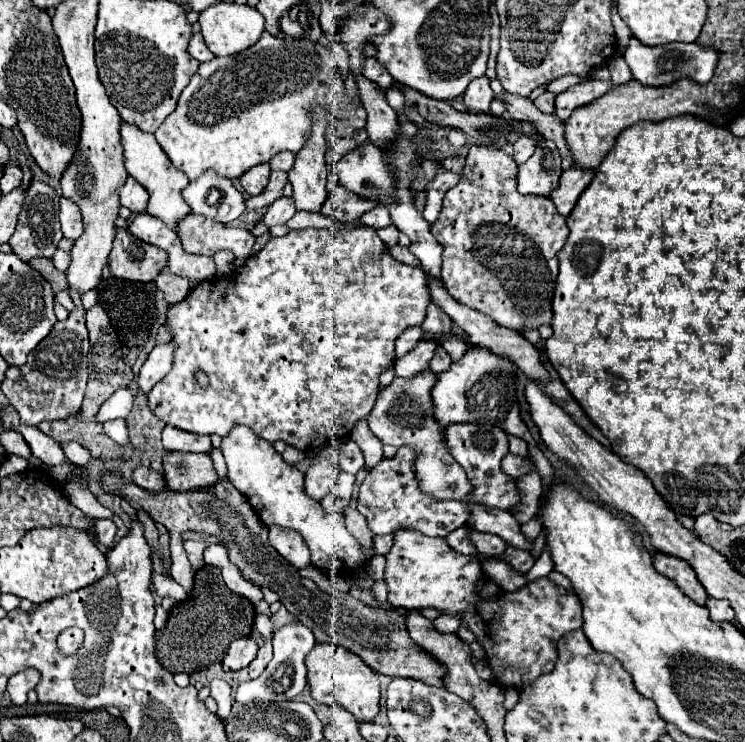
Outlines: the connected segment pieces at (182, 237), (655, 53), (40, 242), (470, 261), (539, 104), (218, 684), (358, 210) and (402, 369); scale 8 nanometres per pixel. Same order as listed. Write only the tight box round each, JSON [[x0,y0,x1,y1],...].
[[176,212,254,258],[624,38,718,86],[8,180,62,262],[432,146,568,332],[534,92,554,114],[210,680,232,720],[322,184,378,222],[396,338,438,378]]

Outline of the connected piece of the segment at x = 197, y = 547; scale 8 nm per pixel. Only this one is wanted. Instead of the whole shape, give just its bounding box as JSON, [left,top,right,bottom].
[184,536,222,568]

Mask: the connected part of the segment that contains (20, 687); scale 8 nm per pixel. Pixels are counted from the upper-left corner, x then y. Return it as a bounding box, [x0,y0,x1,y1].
[8,668,38,706]

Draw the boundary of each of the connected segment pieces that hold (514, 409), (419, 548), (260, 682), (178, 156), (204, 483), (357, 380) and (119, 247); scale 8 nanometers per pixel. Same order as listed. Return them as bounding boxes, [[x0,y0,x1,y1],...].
[[432,346,554,488],[386,532,582,688],[234,622,316,702],[154,32,366,180],[164,452,218,492],[148,226,430,452],[108,228,168,282]]

